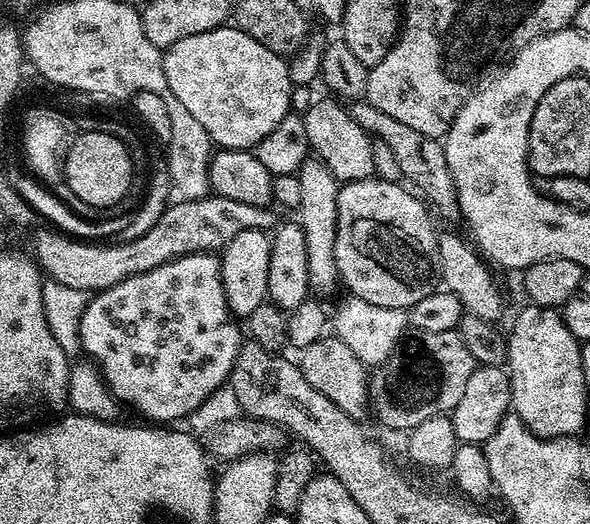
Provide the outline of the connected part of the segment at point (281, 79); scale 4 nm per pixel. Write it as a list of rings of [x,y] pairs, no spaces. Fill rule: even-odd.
[[[235,25],[215,27],[206,33],[194,33],[194,37],[182,37],[163,52],[166,81],[170,93],[182,101],[182,105],[206,129],[217,148],[251,151],[264,137],[281,125],[292,108],[293,83],[285,56],[266,49],[254,37],[250,37]]]

